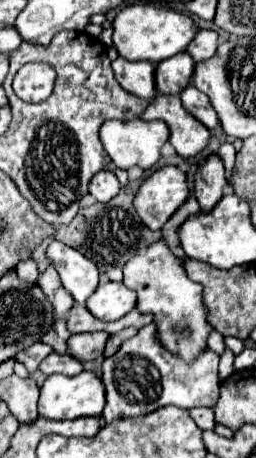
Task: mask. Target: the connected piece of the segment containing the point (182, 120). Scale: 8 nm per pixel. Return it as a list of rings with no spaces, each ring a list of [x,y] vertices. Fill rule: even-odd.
[[[157,95],[149,107],[141,113],[141,119],[161,119],[171,131],[171,145],[181,157],[197,155],[209,141],[209,129],[201,125],[191,113],[187,113],[179,101],[179,95]]]

